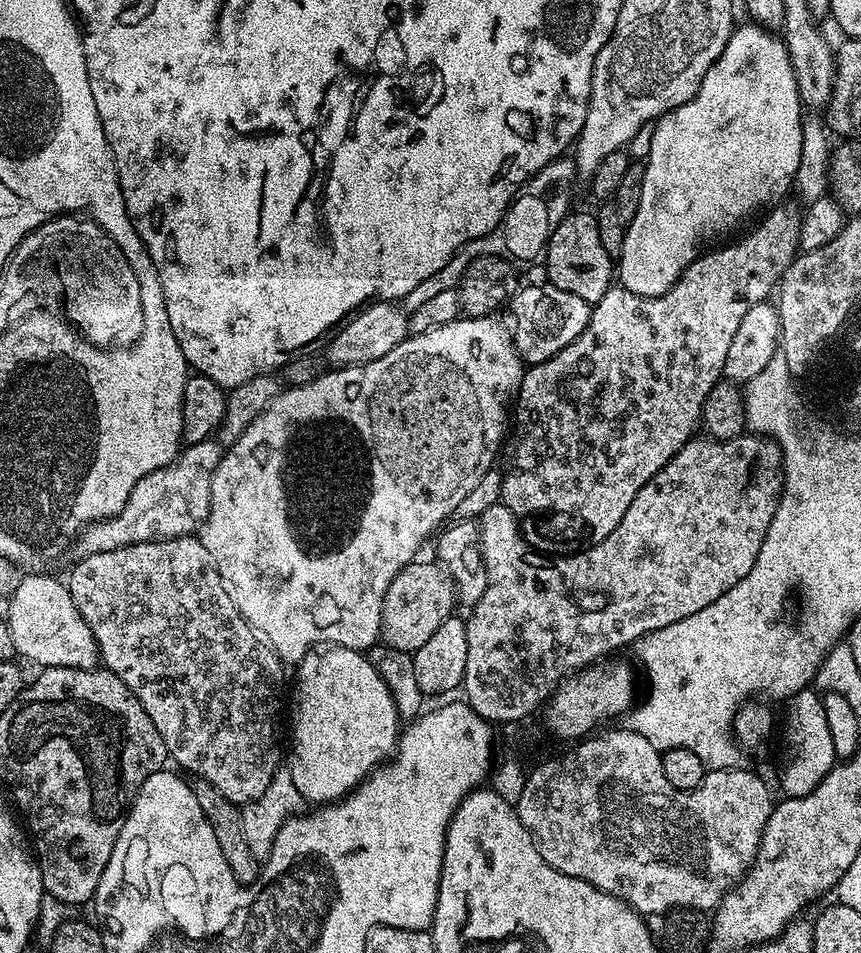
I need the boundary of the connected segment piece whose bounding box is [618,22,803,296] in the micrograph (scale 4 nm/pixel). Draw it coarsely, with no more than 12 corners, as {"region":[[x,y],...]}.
{"region":[[747,22],[655,121],[618,280],[665,296],[802,155],[788,47]]}

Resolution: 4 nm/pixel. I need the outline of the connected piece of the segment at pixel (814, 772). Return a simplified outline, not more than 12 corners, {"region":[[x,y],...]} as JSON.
{"region":[[821,693],[787,697],[785,797],[808,796],[836,767]]}

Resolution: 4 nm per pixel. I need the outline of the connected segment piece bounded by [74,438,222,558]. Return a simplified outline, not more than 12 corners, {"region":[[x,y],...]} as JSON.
{"region":[[215,439],[141,478],[74,540],[83,558],[193,535],[208,519]]}

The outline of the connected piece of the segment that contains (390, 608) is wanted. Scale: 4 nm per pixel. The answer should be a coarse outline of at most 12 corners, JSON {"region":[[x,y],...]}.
{"region":[[439,563],[405,566],[382,602],[380,640],[418,651],[453,615]]}

